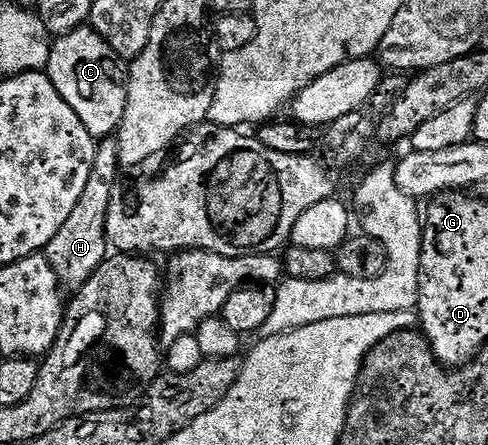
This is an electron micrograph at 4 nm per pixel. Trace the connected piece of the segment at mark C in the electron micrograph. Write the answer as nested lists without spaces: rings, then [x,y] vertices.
[[[81,26],[73,32],[67,32],[52,44],[46,75],[54,82],[54,90],[58,90],[58,94],[70,102],[70,110],[82,118],[93,138],[111,137],[119,129],[124,117],[128,89],[125,69],[123,72],[120,67],[120,57],[91,26]]]

